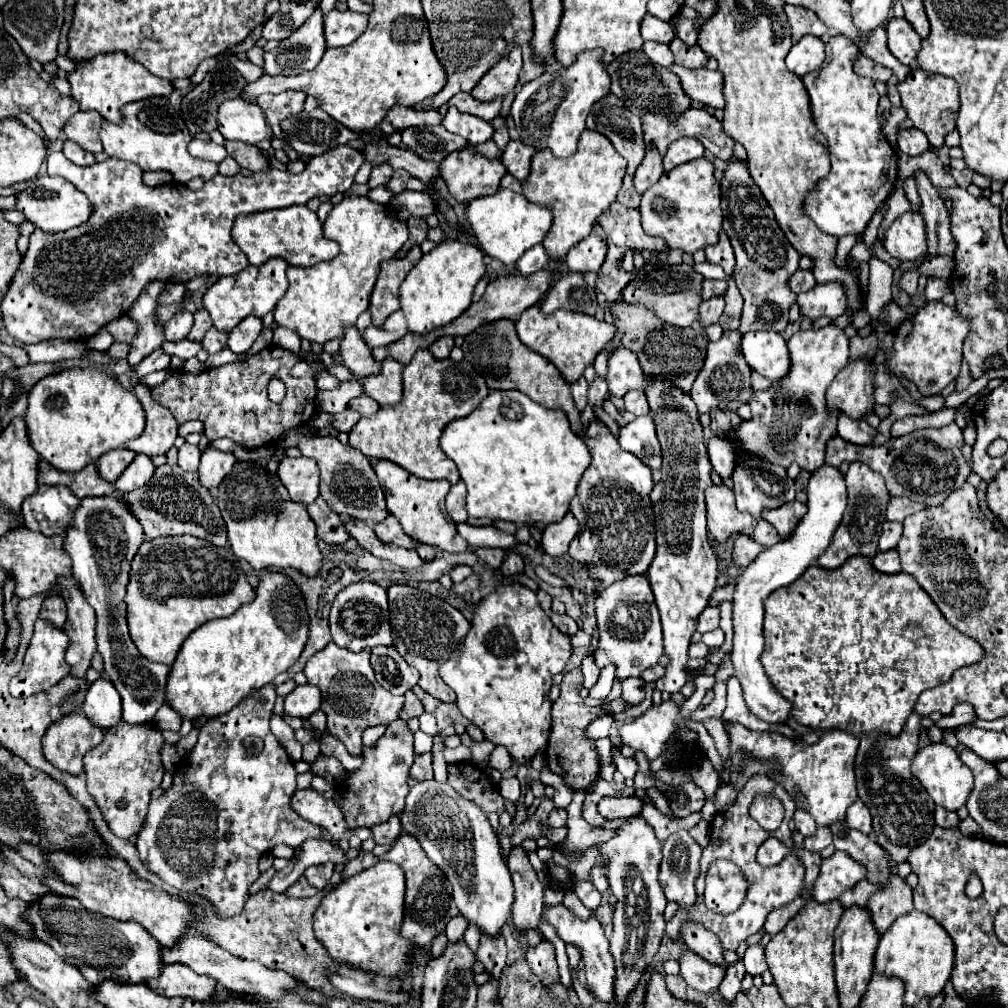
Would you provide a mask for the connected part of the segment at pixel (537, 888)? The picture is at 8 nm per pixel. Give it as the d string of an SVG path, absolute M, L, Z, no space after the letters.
M521 846L513 848L507 856L507 868L515 884L515 904L513 904L513 924L519 934L535 930L539 926L545 884L537 878L529 864L529 858Z

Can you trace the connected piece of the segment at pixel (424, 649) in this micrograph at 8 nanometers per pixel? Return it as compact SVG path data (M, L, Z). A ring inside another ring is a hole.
M407 584L389 586L387 596L389 596L389 622L393 630L393 644L399 650L399 654L407 660L407 664L419 670L421 674L419 686L441 702L455 702L455 692L451 692L447 684L443 684L437 670L457 650L459 642L467 636L471 624L449 602L429 592L411 588Z

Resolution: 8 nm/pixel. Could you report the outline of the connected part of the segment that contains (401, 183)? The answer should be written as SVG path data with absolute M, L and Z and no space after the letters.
M395 170L395 172L393 172L387 188L389 188L391 192L395 192L395 194L399 194L399 192L403 192L403 190L423 190L423 192L427 190L427 192L439 202L439 196L435 194L433 188L427 188L425 184L419 182L419 179L411 176L409 172L403 172L403 170Z

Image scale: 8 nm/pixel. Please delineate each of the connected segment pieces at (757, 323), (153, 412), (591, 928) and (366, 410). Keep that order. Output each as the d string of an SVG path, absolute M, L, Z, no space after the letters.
M739 160L729 162L725 180L721 182L723 200L723 230L735 250L737 266L733 278L745 300L739 332L773 330L781 332L789 324L789 308L797 294L789 288L789 278L799 268L799 252L789 244L783 230L777 226L773 210L763 200L759 188L751 180L747 166Z
M137 382L133 392L145 410L147 422L145 422L143 434L139 438L127 442L125 448L139 452L139 454L147 454L147 456L167 454L177 438L179 426L177 426L175 418L171 416L171 412L167 412L167 408L163 408L161 404L157 404L151 398L151 388L147 384Z
M557 904L557 906L547 906L547 908L543 910L543 920L549 922L549 924L555 928L557 936L559 936L563 942L571 942L571 944L575 944L575 946L581 948L581 954L583 954L583 958L585 958L587 986L589 986L591 994L593 994L597 1000L601 1000L601 1002L605 1002L605 1004L611 1004L611 1002L615 1000L615 964L613 964L613 958L611 958L611 954L609 954L609 940L605 938L603 928L601 928L601 924L595 920L595 916L583 922L583 920L575 918L563 904Z
M361 394L359 398L353 398L349 402L351 408L355 408L357 412L361 412L361 416L373 416L379 410L379 404L375 404L375 400L371 400L367 394Z

